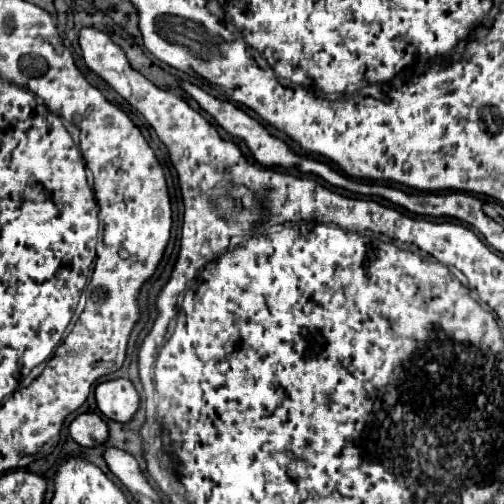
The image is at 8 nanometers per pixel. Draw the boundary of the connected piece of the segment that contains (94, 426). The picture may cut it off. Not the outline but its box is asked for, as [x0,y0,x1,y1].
[69,412,109,448]

